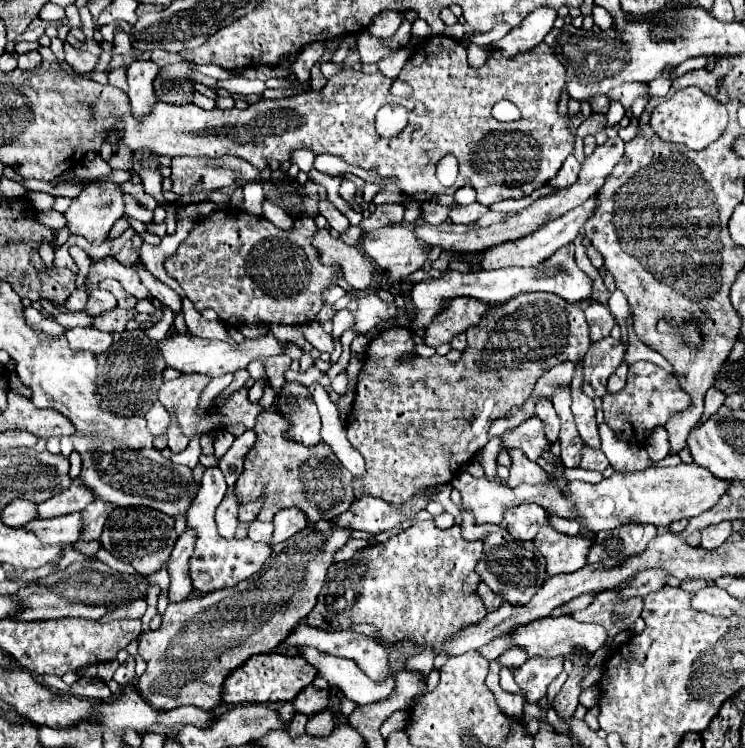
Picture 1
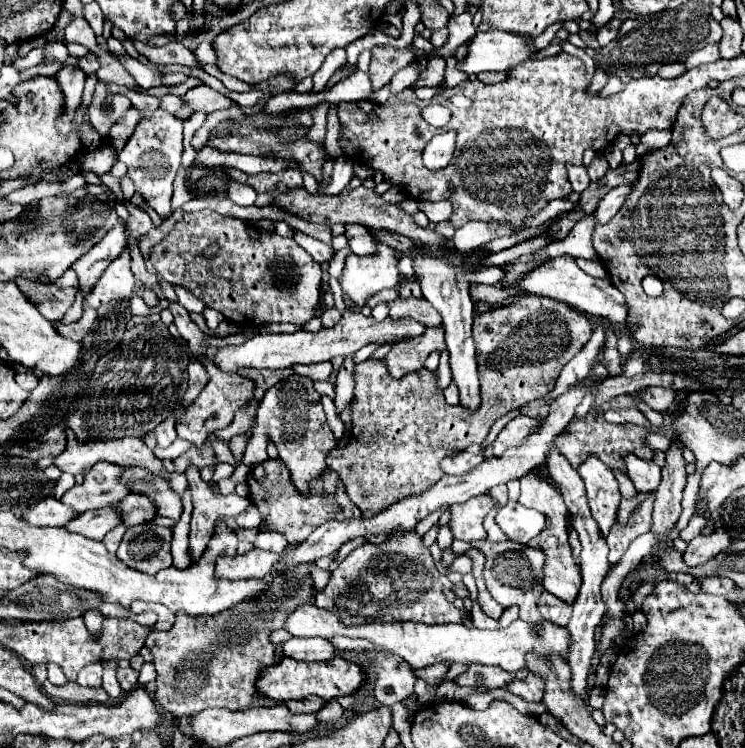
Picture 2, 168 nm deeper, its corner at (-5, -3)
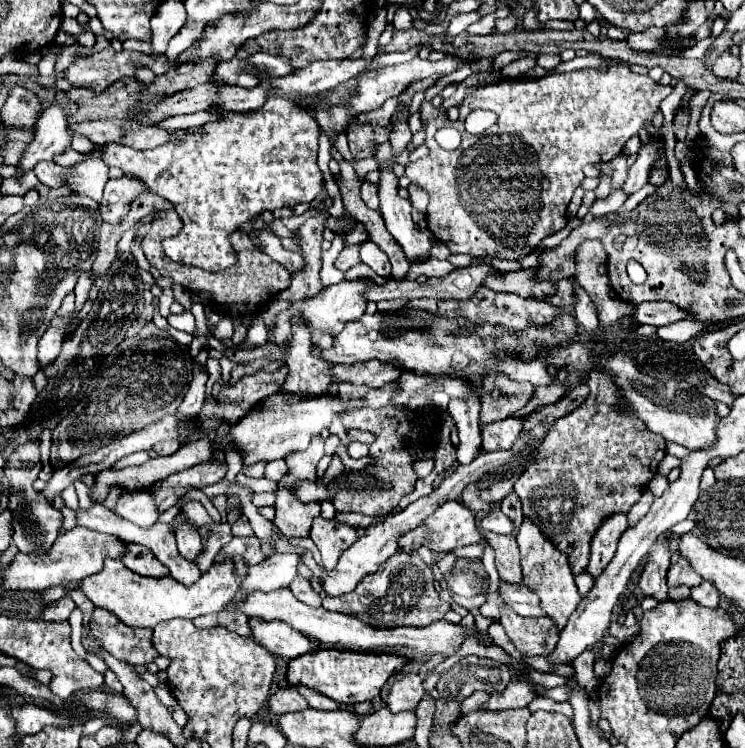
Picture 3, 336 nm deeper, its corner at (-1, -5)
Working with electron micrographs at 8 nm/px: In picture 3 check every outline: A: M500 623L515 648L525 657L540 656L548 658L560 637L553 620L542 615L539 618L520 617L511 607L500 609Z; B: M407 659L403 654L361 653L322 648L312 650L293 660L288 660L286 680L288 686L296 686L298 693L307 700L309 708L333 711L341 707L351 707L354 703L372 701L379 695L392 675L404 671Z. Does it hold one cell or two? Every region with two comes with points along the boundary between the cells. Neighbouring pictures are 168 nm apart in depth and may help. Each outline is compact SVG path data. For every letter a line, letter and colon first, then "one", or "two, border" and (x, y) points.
A: one
B: two, border (296, 686), (303, 685), (321, 692), (341, 706)

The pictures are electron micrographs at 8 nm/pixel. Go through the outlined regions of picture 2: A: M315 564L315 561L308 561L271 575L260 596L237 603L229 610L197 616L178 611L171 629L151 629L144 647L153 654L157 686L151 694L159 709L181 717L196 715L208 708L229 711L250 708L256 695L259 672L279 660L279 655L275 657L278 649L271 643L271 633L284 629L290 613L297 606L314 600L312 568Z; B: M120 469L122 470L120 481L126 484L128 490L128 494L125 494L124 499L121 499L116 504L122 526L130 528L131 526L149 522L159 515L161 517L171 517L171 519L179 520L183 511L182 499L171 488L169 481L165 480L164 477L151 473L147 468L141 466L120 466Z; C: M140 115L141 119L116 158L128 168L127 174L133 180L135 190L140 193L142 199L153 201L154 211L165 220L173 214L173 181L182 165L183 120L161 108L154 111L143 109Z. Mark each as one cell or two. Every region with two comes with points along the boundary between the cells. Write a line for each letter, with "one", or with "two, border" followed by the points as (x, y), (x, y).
A: one
B: two, border (128, 494), (144, 495), (152, 503), (156, 515)
C: one

